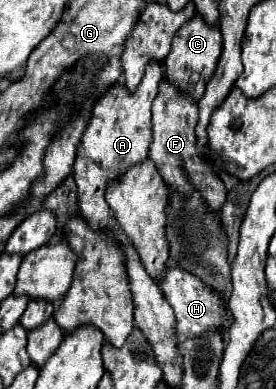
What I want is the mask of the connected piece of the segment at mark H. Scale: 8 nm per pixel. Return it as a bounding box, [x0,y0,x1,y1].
[158,266,228,338]

